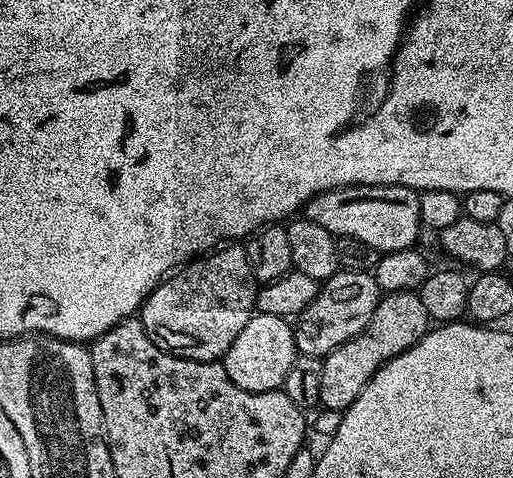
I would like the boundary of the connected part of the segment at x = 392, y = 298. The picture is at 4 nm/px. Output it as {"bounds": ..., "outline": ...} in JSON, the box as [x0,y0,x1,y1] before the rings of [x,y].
{"bounds":[320,291,432,410],"outline":[[[417,291],[388,292],[379,300],[368,326],[356,334],[348,342],[336,346],[322,360],[320,374],[320,404],[323,408],[345,410],[356,398],[360,398],[360,390],[368,386],[372,374],[380,370],[392,358],[404,354],[420,338],[426,335],[432,321],[428,310],[424,310],[424,302],[420,302]]]}

